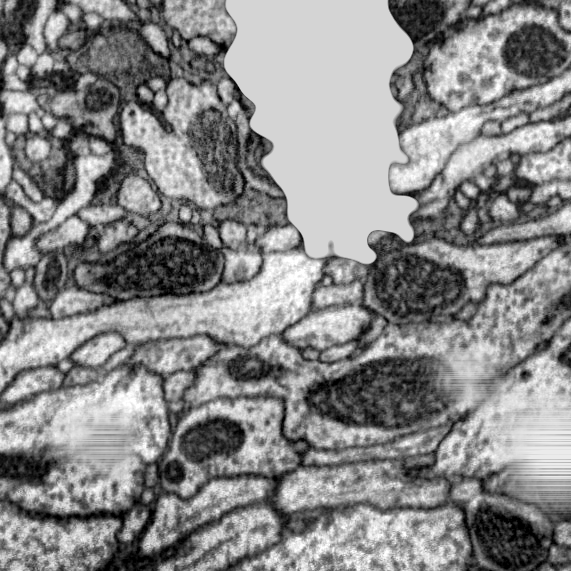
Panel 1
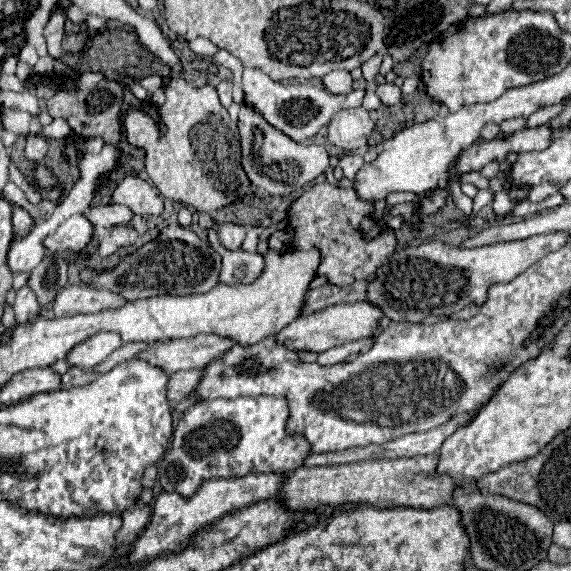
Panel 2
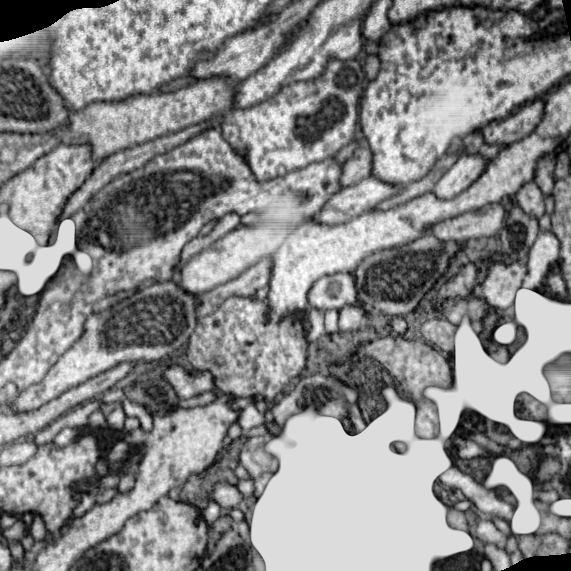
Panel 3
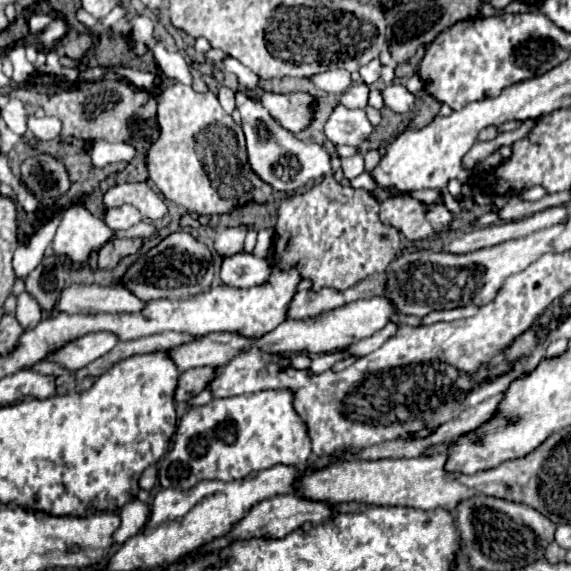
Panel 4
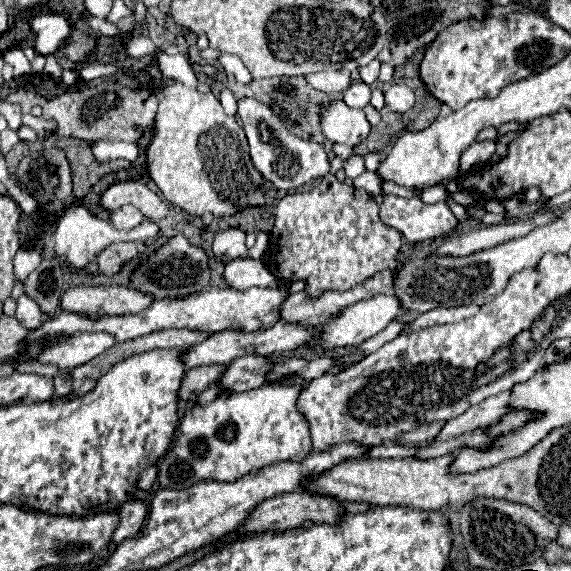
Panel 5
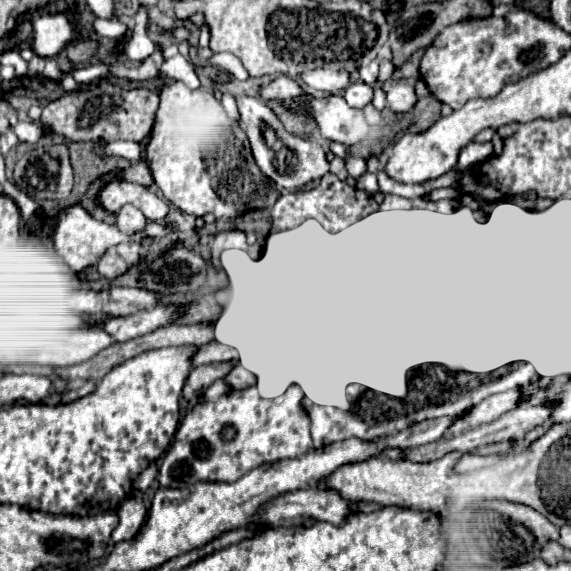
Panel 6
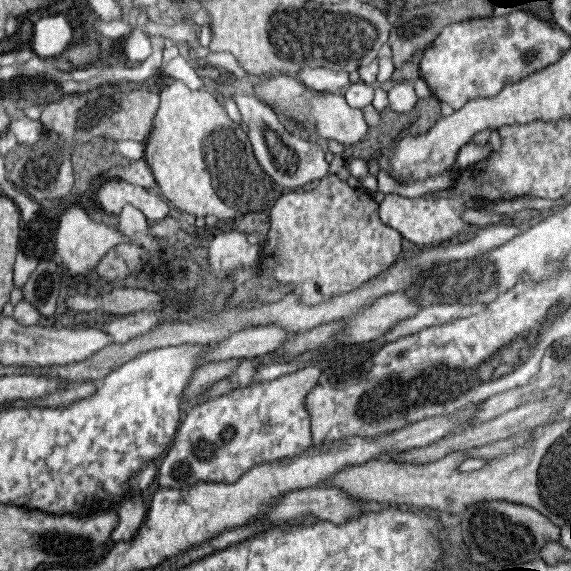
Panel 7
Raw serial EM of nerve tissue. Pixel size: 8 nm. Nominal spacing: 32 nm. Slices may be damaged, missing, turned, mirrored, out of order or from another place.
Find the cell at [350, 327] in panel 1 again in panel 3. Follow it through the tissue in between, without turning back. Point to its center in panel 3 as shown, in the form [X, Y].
[226, 259]

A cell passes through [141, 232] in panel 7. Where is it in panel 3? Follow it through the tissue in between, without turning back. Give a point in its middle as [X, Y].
[474, 309]

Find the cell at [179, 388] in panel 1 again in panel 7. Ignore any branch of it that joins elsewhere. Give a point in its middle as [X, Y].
[204, 378]

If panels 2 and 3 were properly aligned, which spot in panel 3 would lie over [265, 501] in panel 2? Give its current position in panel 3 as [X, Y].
[253, 71]

